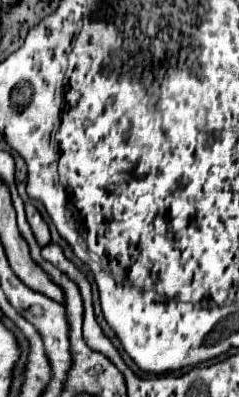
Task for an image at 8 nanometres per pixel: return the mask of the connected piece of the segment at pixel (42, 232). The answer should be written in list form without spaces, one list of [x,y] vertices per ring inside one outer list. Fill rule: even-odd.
[[[26,204],[26,218],[28,218],[28,224],[30,224],[30,228],[32,228],[32,232],[34,232],[36,240],[38,240],[38,244],[40,244],[40,246],[46,246],[46,244],[50,242],[48,224],[42,220],[38,208],[32,206],[32,204]]]

